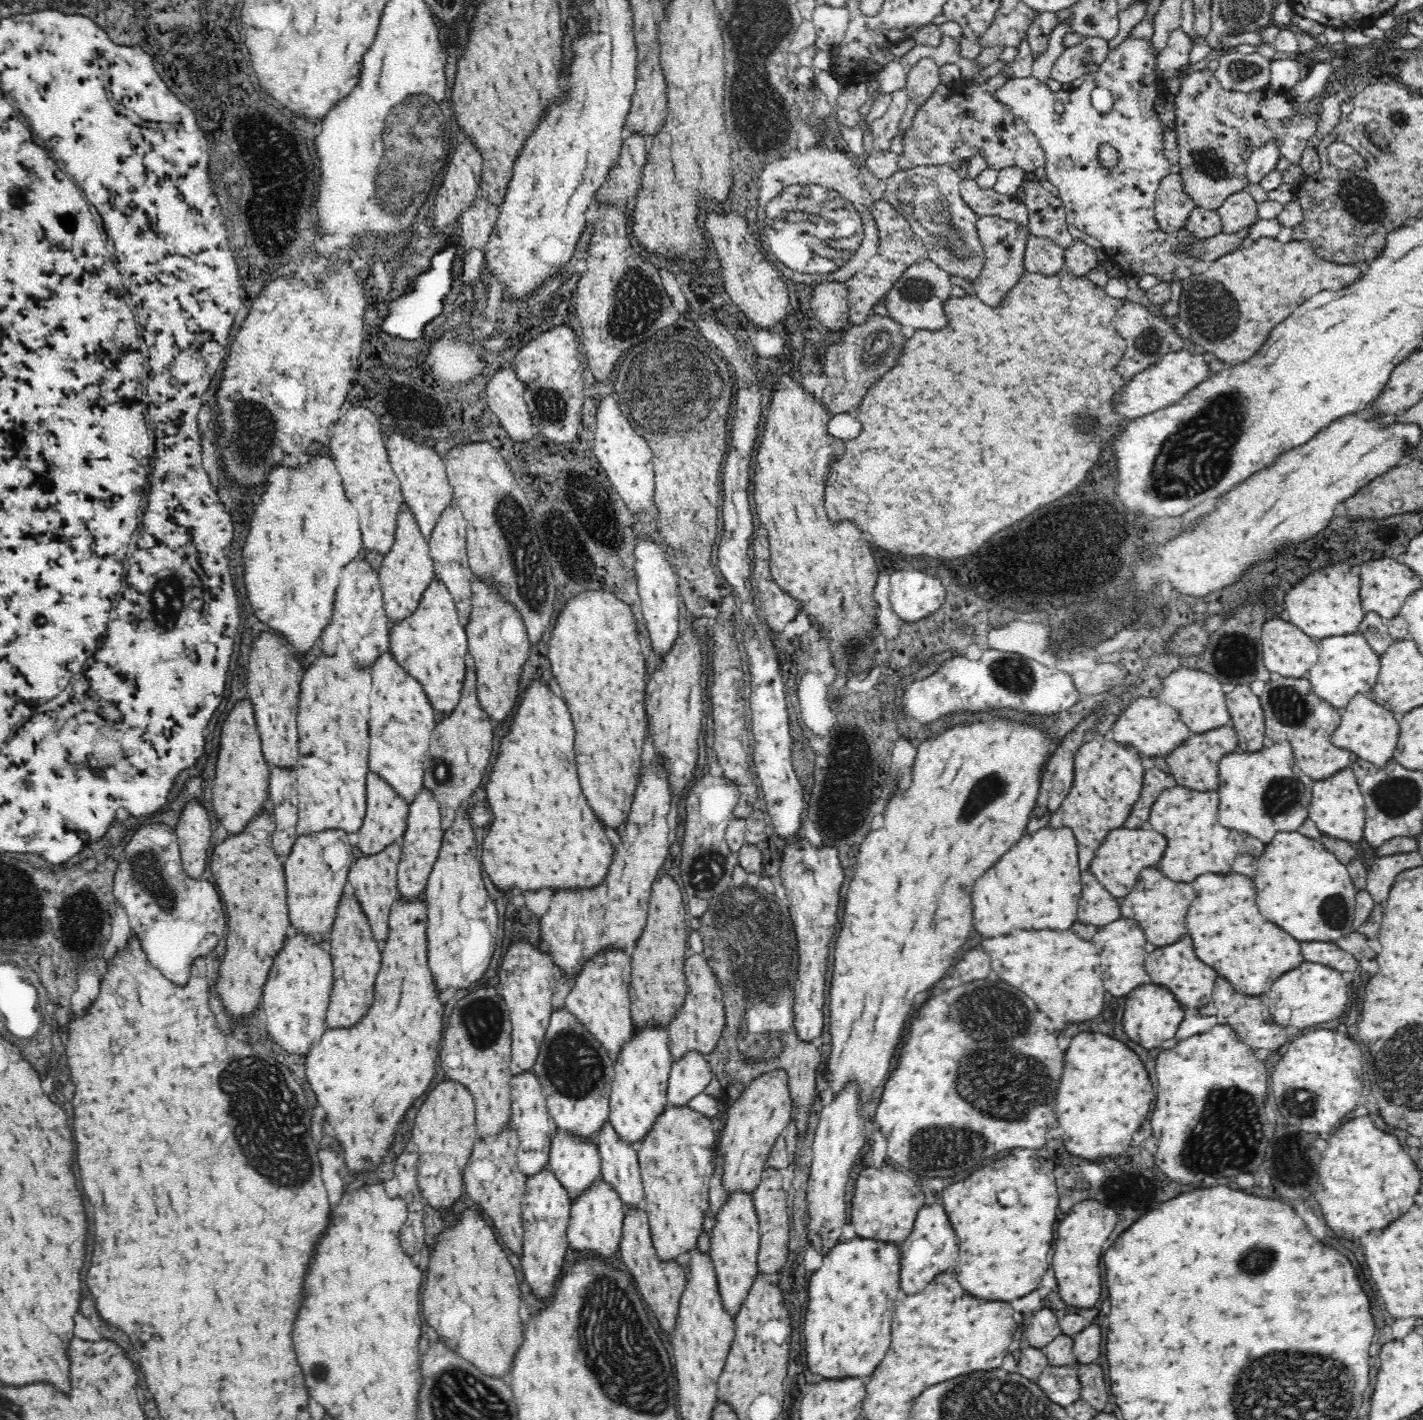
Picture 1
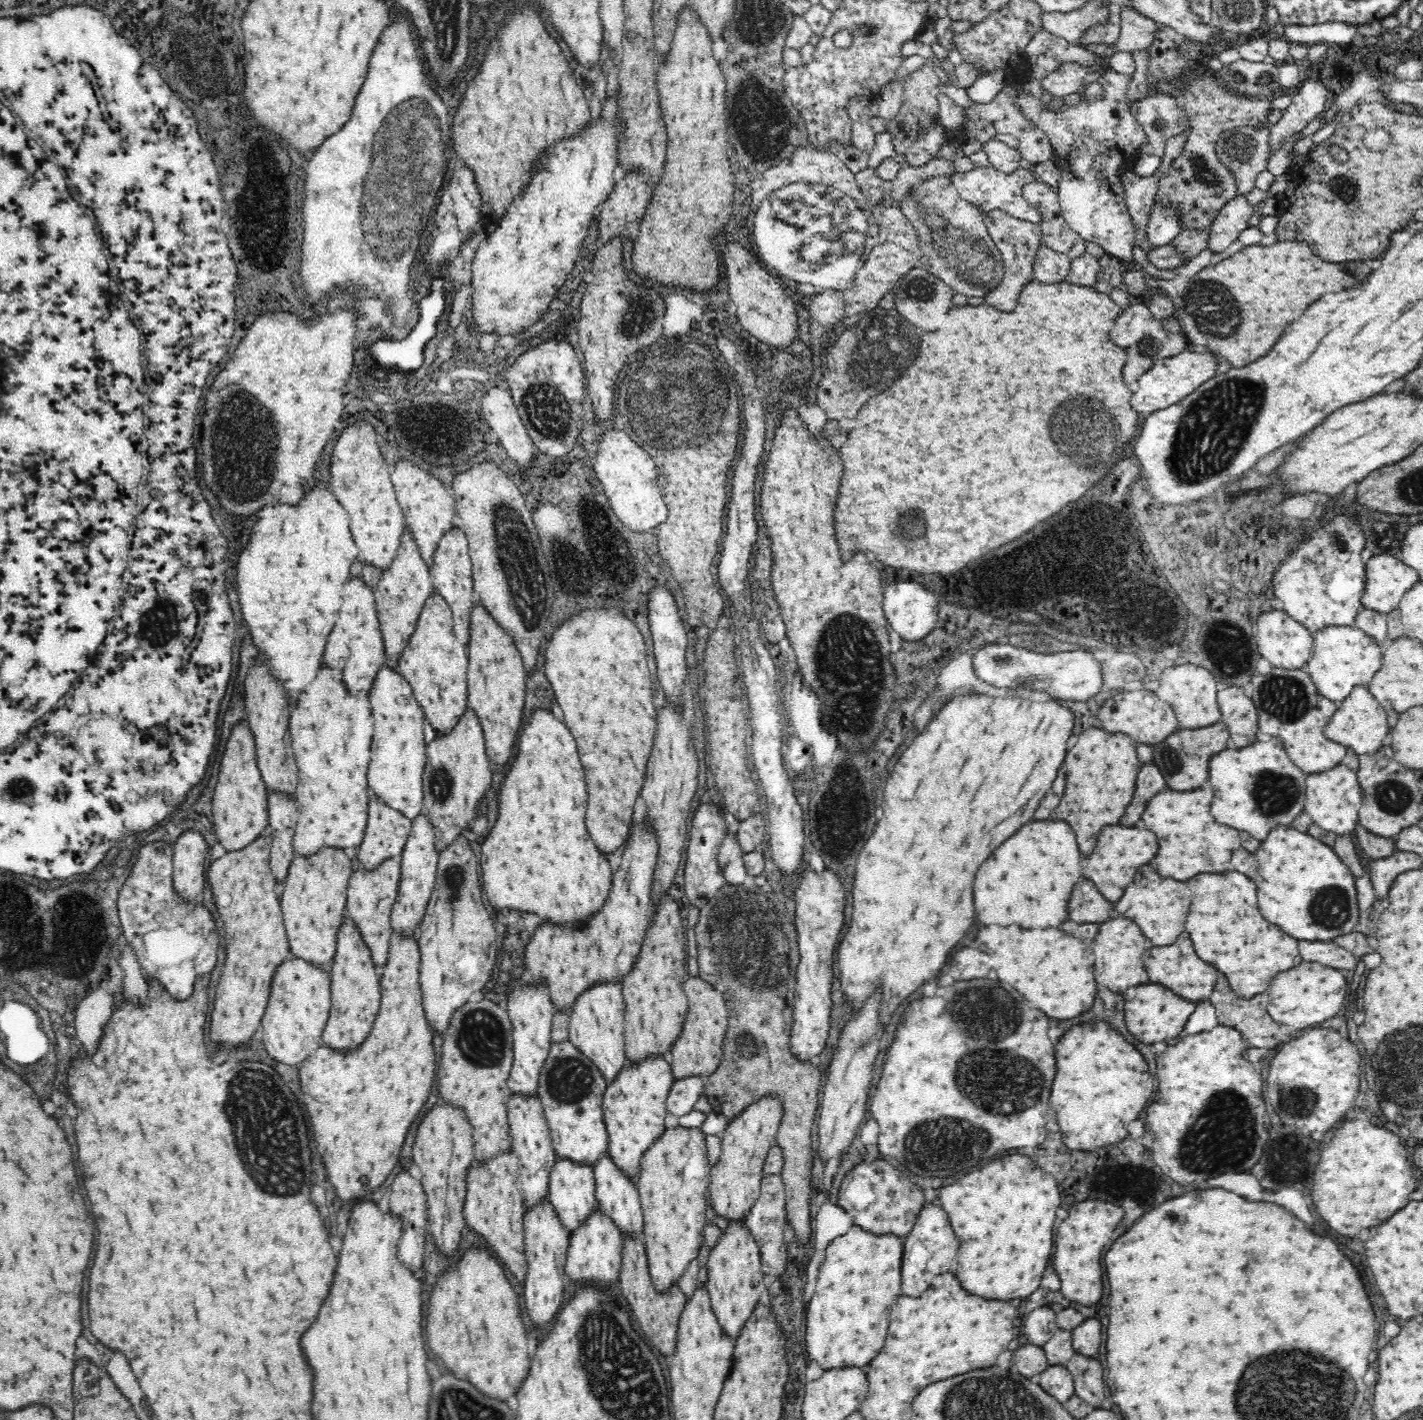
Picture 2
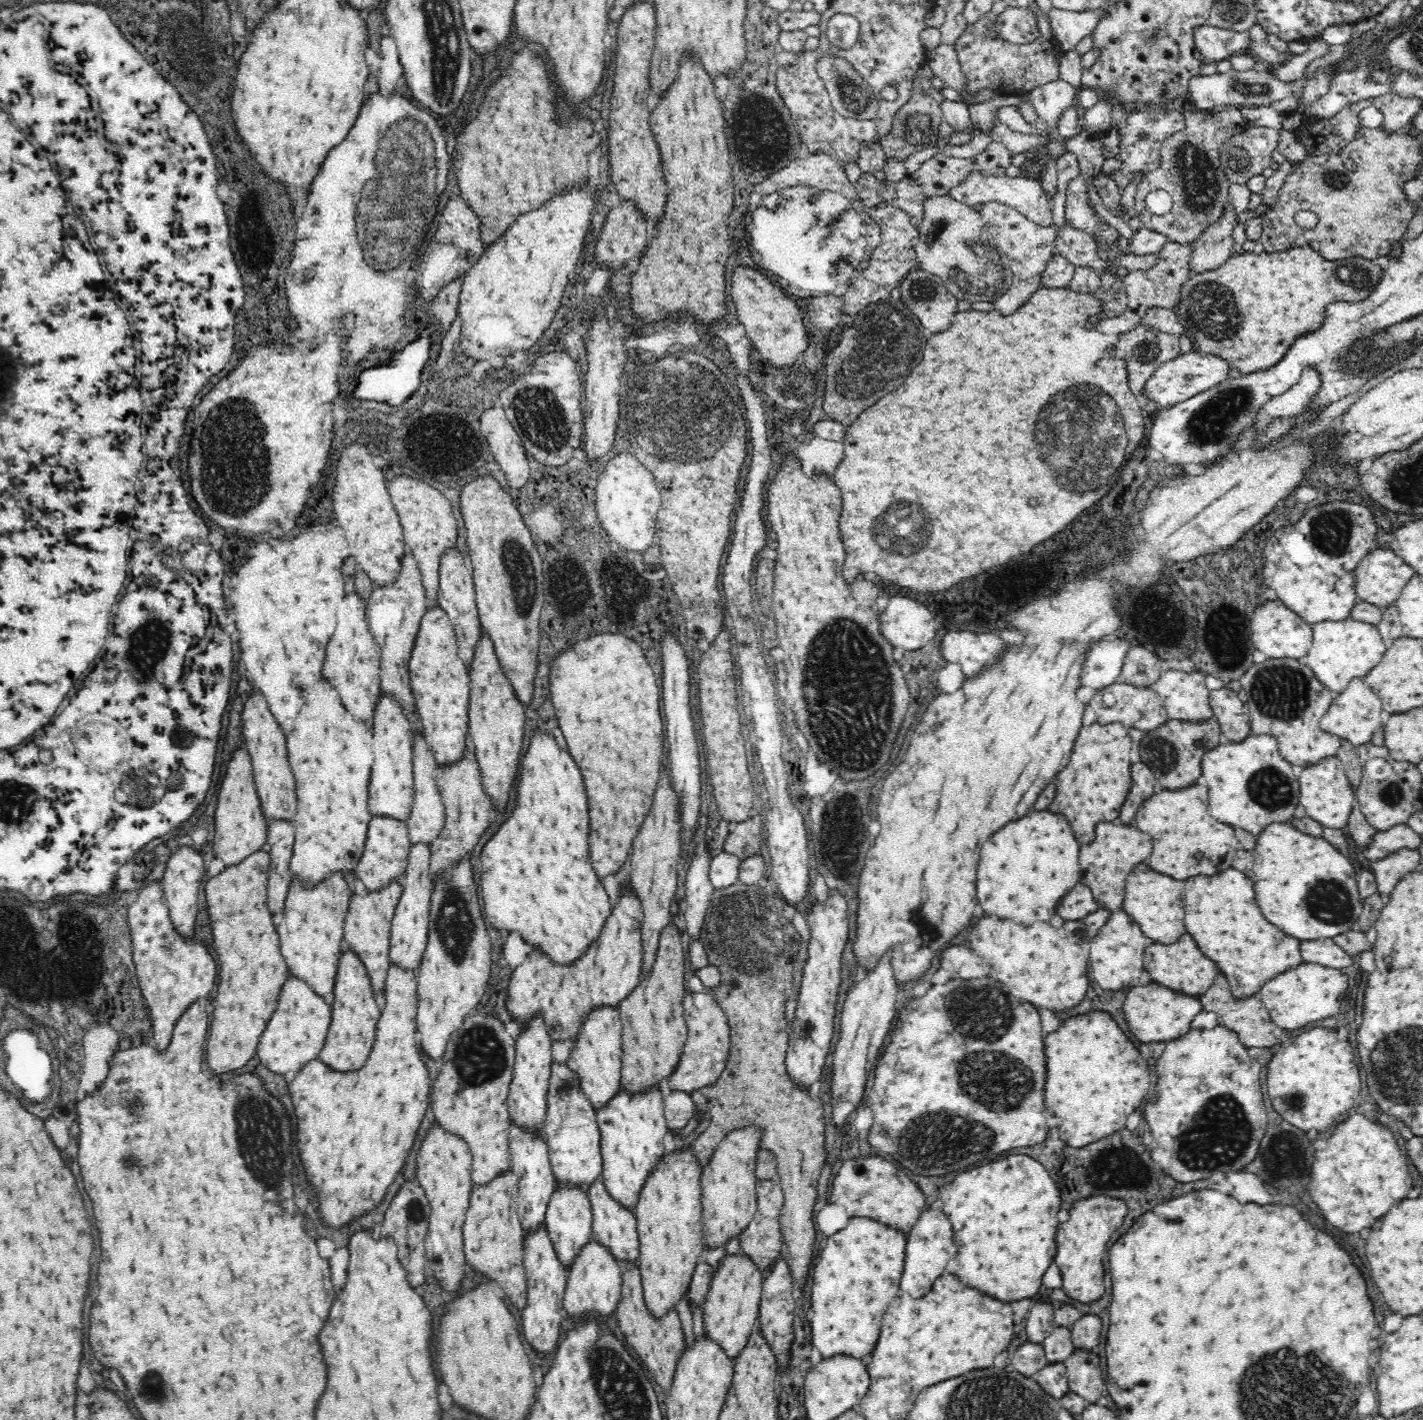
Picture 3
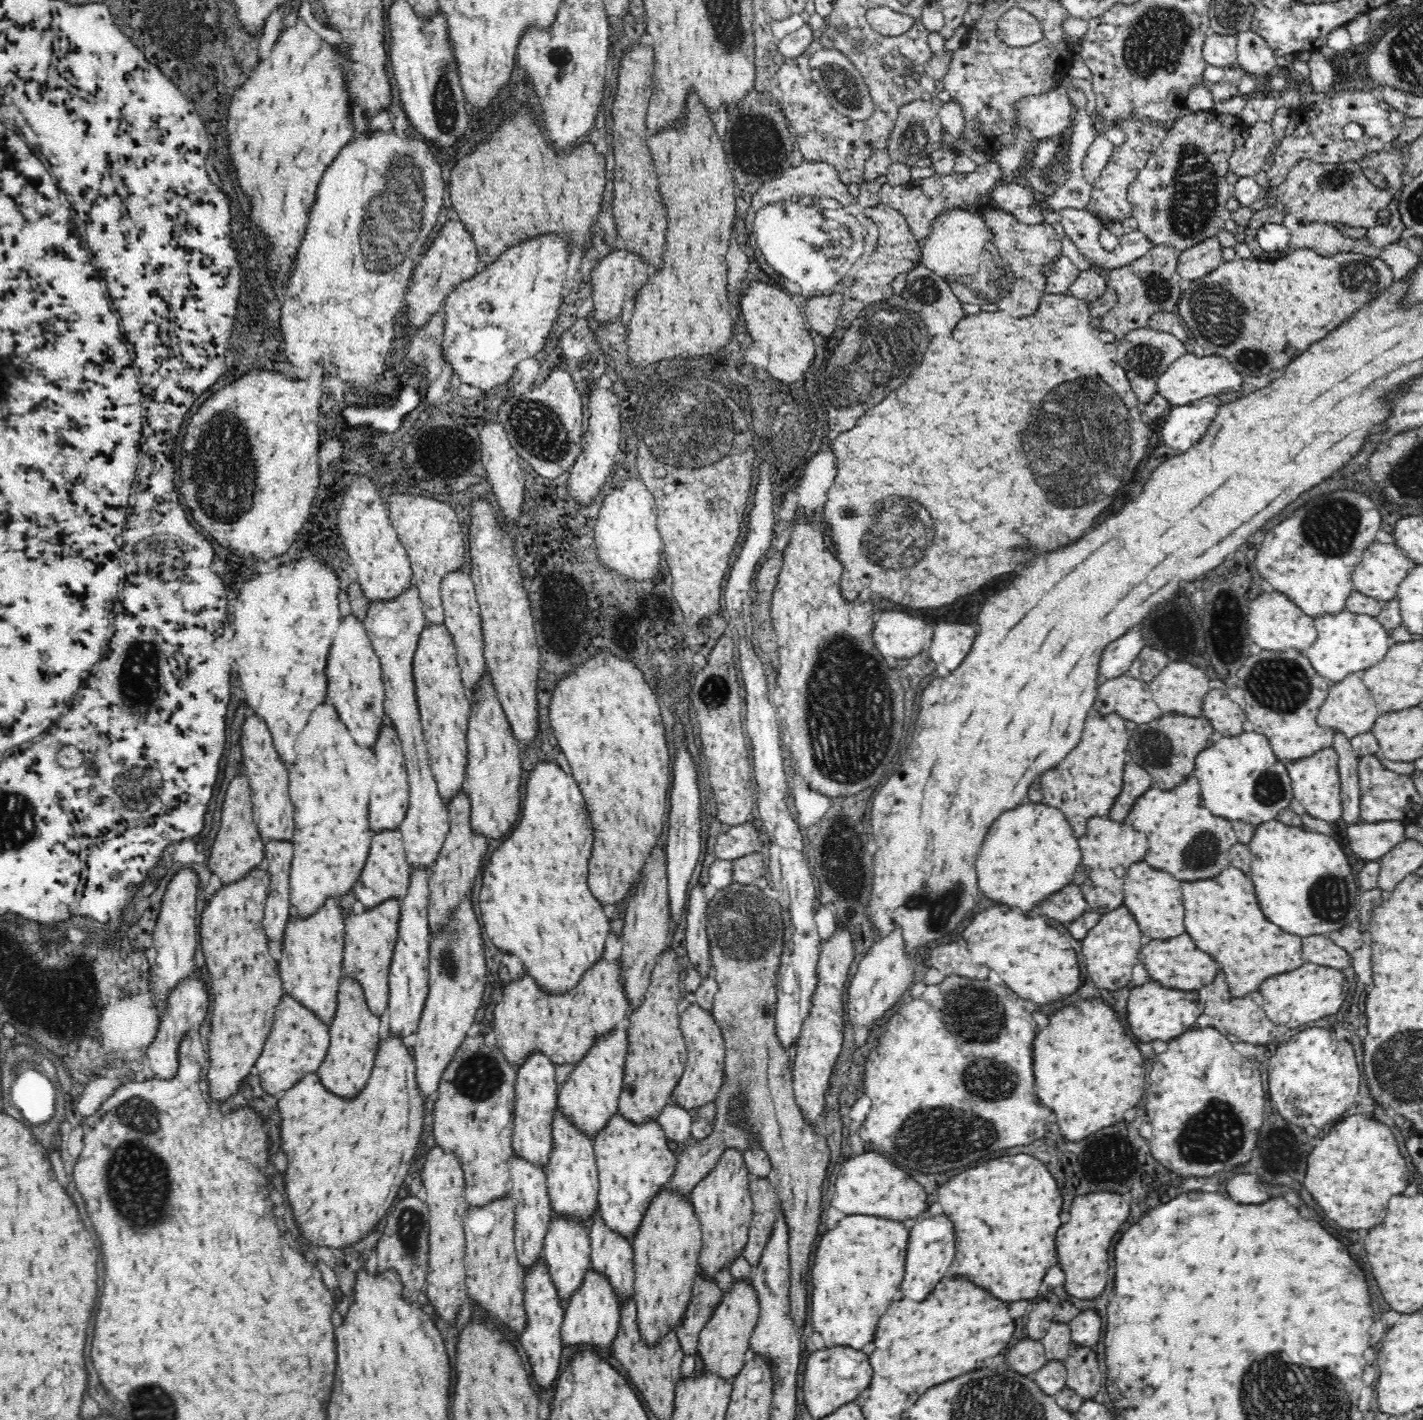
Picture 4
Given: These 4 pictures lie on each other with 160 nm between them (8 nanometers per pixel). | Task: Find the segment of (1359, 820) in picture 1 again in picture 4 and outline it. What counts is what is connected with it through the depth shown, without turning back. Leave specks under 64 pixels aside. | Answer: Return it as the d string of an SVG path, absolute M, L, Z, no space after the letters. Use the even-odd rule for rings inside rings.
M1333 747L1316 752L1310 758L1286 762L1292 779L1294 797L1305 808L1305 812L1318 820L1338 822L1342 818L1342 783L1339 775L1339 756Z

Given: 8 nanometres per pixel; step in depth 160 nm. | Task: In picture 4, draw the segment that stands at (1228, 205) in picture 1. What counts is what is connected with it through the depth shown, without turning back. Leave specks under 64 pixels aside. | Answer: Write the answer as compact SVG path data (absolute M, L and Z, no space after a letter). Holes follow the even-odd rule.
M1216 235L1205 238L1180 252L1178 273L1185 284L1192 282L1216 270L1225 262L1222 256L1224 256L1224 246Z

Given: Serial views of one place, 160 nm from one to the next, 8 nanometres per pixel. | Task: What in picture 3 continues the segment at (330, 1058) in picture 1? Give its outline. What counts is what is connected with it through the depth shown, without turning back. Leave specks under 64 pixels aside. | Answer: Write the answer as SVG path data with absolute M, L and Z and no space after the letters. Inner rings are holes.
M389 962L387 978L385 981L384 995L386 995L386 1003L384 1004L384 1010L379 1014L378 1022L375 1032L375 1040L373 1042L372 1048L368 1053L367 1059L364 1061L362 1068L357 1068L354 1070L346 1070L342 1072L342 1069L334 1070L330 1068L328 1063L324 1064L322 1060L318 1058L309 1060L298 1074L296 1078L292 1080L292 1086L290 1086L290 1092L292 1092L292 1098L294 1098L294 1106L296 1106L296 1118L298 1118L298 1132L300 1132L300 1156L304 1160L304 1166L308 1168L308 1176L314 1184L318 1184L320 1188L318 1190L318 1200L322 1202L320 1204L320 1210L326 1218L326 1222L330 1226L342 1226L346 1224L348 1220L360 1216L372 1210L386 1194L388 1190L388 1184L392 1184L394 1176L400 1172L400 1168L404 1166L404 1160L406 1160L406 1152L410 1150L410 1146L416 1138L416 1133L418 1132L422 1118L424 1118L424 1112L429 1107L431 1102L430 1097L430 1074L428 1074L428 1066L424 1062L424 1053L422 1053L422 1046L419 1040L419 1033L417 1027L417 1010L418 1010L418 980L417 972L411 970L410 968L405 968L405 966L399 966L395 962Z

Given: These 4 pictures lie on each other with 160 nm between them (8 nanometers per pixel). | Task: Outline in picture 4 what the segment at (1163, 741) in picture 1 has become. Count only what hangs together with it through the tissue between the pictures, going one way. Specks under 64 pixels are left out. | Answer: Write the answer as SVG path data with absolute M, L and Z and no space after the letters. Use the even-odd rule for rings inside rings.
M1126 676L1100 682L1091 711L1096 715L1117 714L1137 725L1154 722L1163 712L1154 702L1149 683Z

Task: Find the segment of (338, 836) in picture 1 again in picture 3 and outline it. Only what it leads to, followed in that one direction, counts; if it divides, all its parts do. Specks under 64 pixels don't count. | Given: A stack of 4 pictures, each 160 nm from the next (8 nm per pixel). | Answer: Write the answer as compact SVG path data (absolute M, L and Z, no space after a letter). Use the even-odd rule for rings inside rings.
M342 869L330 871L326 878L320 879L317 883L308 883L294 876L288 888L284 914L278 924L282 954L284 960L288 960L290 972L296 972L298 977L304 977L304 980L308 981L330 1006L335 997L333 993L335 974L344 947L343 928L350 895L350 888Z

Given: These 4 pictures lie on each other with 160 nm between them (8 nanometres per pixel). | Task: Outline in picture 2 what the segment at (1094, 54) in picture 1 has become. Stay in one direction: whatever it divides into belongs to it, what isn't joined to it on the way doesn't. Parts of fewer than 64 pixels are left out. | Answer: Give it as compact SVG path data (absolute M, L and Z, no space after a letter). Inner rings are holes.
M1065 61L1041 80L1042 90L1046 90L1053 98L1070 95L1079 90L1089 72L1089 66L1081 62Z

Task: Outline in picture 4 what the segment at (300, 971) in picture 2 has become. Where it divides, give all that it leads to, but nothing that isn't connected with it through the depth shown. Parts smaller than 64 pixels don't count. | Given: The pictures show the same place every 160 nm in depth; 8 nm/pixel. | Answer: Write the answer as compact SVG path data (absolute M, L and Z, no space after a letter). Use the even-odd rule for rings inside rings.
M284 994L282 1002L276 1008L274 1028L268 1034L268 1040L255 1062L252 1074L260 1074L262 1084L270 1094L288 1090L296 1080L300 1080L300 1076L304 1076L304 1072L312 1072L314 1068L318 1070L320 1060L324 1060L326 1056L329 1040L329 1026L320 1019L320 1015L300 1004L300 1000L294 998L294 995Z

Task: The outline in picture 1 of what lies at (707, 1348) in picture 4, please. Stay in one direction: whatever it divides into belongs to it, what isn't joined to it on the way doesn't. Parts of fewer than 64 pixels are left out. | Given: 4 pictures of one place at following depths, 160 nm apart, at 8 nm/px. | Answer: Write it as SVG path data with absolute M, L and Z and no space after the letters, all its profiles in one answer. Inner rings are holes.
M744 1189L730 1191L726 1194L720 1208L715 1212L713 1219L714 1227L712 1228L709 1251L712 1255L712 1262L714 1262L718 1288L722 1301L724 1301L724 1307L735 1318L735 1314L744 1302L753 1278L759 1270L757 1268L757 1252L760 1231L753 1193L748 1193Z

